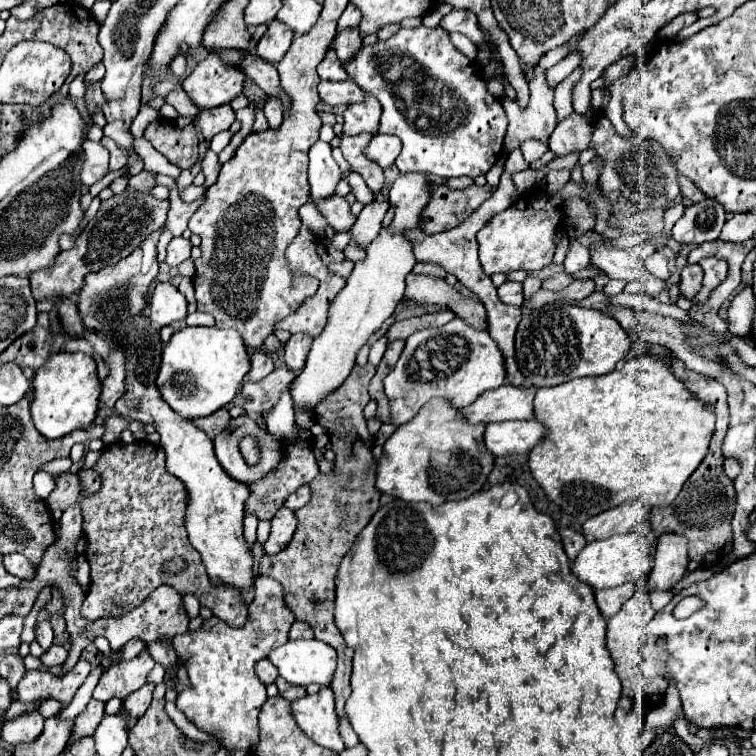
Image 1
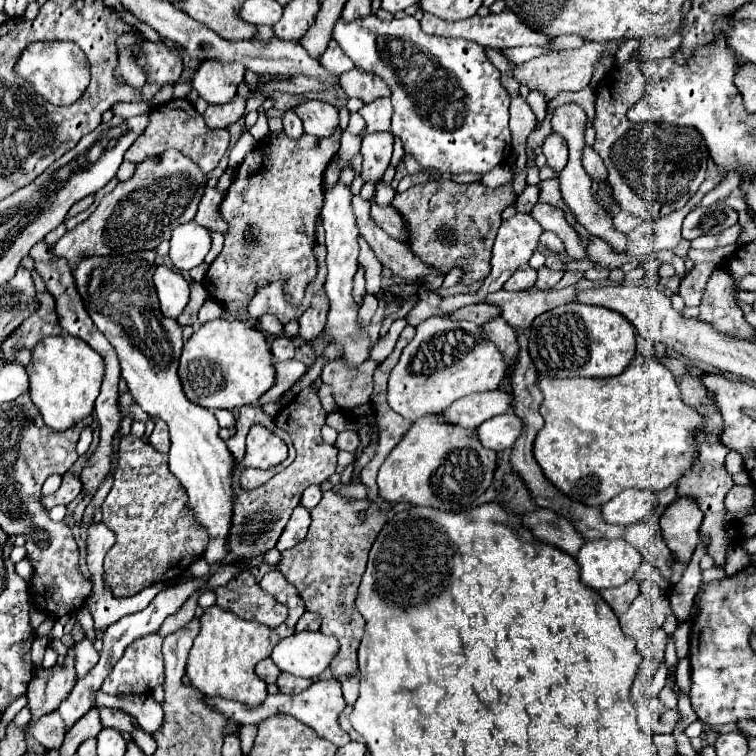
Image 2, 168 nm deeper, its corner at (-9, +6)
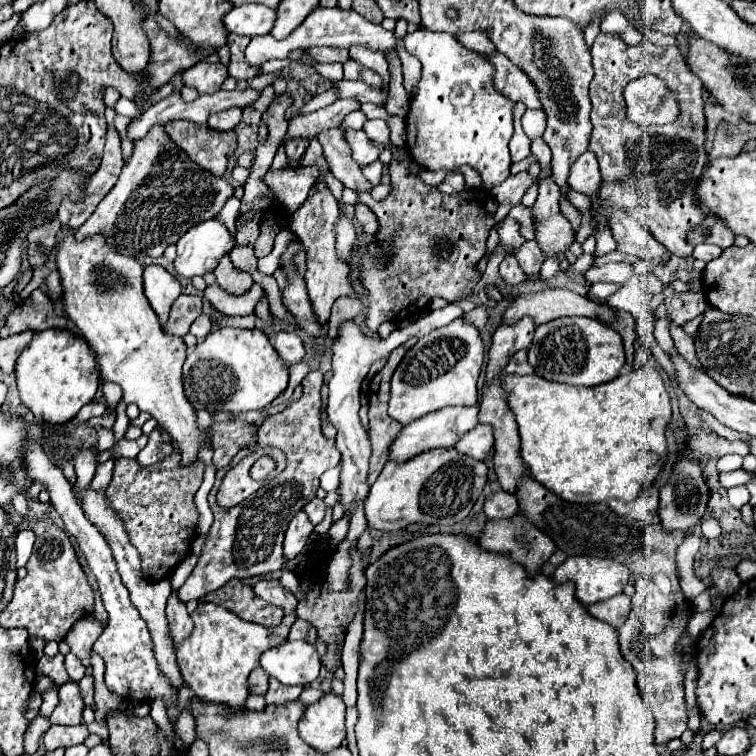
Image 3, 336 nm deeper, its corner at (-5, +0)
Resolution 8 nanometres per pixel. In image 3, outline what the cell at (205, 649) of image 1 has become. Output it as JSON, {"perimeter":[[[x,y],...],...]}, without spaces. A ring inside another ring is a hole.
{"perimeter":[[[259,580],[253,586],[253,590],[257,596],[267,596],[269,604],[281,606],[285,610],[285,618],[279,626],[265,628],[261,624],[243,622],[235,614],[229,614],[229,610],[213,602],[201,602],[201,606],[197,606],[197,610],[191,614],[195,622],[195,630],[177,648],[177,664],[185,684],[195,692],[195,696],[213,702],[223,702],[233,708],[245,706],[247,698],[251,696],[247,686],[249,672],[259,666],[259,658],[265,650],[287,640],[289,628],[297,620],[295,616],[297,598],[287,588],[283,588],[279,580]]]}

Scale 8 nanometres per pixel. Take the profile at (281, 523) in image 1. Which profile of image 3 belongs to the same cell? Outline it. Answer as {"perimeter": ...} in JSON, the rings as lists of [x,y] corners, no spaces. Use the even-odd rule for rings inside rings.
{"perimeter":[[[301,510],[295,514],[295,518],[291,520],[287,532],[285,532],[285,542],[283,542],[283,556],[285,560],[293,560],[307,544],[311,532],[313,532],[313,524],[309,522],[307,514]]]}

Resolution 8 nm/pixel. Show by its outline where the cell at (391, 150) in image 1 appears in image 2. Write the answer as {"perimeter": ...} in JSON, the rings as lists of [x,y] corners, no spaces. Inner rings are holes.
{"perimeter":[[[391,132],[365,134],[363,144],[361,144],[361,154],[363,154],[361,178],[365,182],[377,184],[383,178],[383,172],[385,172],[385,168],[391,162],[393,134]]]}

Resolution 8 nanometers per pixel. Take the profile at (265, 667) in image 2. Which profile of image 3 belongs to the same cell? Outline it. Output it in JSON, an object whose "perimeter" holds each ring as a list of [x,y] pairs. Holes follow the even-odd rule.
{"perimeter":[[[255,668],[249,674],[249,692],[251,694],[265,694],[267,692],[267,680],[269,680],[269,674],[263,668]]]}

